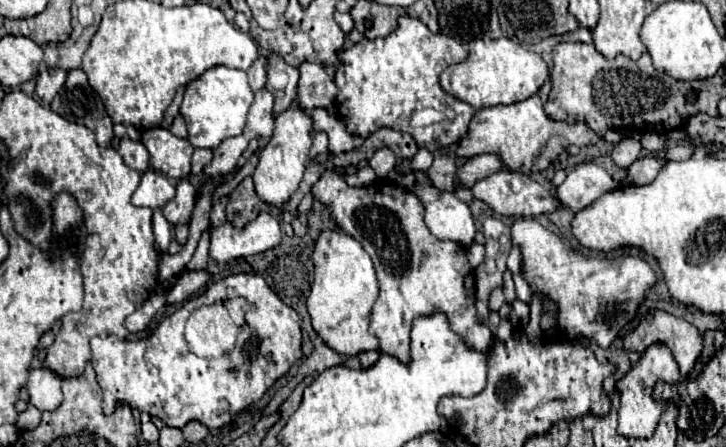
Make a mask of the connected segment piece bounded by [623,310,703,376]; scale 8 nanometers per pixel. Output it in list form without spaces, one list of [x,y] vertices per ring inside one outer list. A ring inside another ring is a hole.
[[[653,310],[651,314],[647,314],[639,322],[639,326],[635,330],[627,332],[627,336],[625,336],[623,342],[625,342],[627,350],[635,350],[635,352],[645,352],[655,342],[667,344],[671,348],[677,364],[679,364],[681,376],[687,376],[693,370],[695,360],[697,360],[697,356],[701,354],[701,348],[703,348],[703,344],[701,344],[701,332],[691,322],[687,322],[683,318],[677,318],[677,316],[673,316],[669,312],[663,312],[663,310]]]

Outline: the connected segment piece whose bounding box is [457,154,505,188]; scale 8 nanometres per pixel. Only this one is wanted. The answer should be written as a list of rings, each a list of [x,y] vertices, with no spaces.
[[[479,154],[479,156],[473,156],[465,166],[461,166],[457,176],[459,176],[461,186],[469,188],[477,180],[487,178],[487,176],[491,176],[503,168],[505,168],[505,164],[497,154]]]

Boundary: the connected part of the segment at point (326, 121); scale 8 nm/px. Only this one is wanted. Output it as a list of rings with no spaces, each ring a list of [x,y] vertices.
[[[317,108],[311,112],[313,116],[313,130],[319,132],[327,132],[329,136],[329,150],[333,154],[339,154],[339,152],[351,152],[353,148],[361,146],[363,144],[363,138],[361,136],[351,136],[347,134],[345,126],[341,124],[341,120],[337,116],[331,116],[325,112],[325,108]]]

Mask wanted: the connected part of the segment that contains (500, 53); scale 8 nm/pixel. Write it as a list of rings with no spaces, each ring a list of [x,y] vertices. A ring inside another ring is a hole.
[[[511,38],[469,42],[469,58],[465,62],[449,66],[439,76],[441,88],[447,94],[451,94],[475,108],[521,102],[529,96],[533,96],[547,78],[549,78],[549,68],[543,62],[543,58],[535,52],[525,50],[519,42],[513,42]]]

